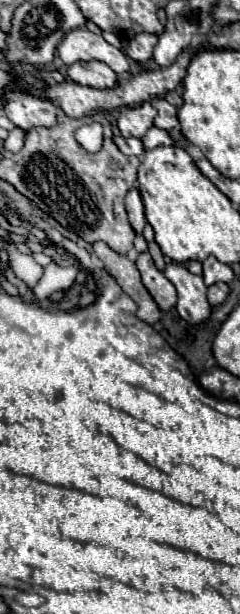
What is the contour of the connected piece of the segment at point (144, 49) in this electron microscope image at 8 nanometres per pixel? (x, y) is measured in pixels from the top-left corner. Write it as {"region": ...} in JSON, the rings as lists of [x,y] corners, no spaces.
{"region":[[[141,33],[141,35],[137,35],[137,37],[133,37],[129,41],[127,55],[133,61],[137,61],[137,63],[145,63],[145,61],[151,59],[155,45],[157,45],[157,35],[153,35],[153,33]]]}

